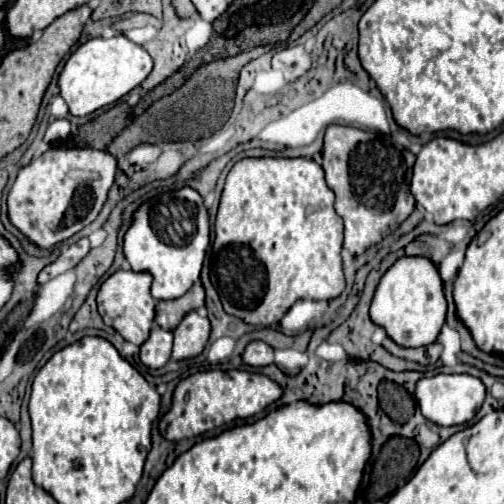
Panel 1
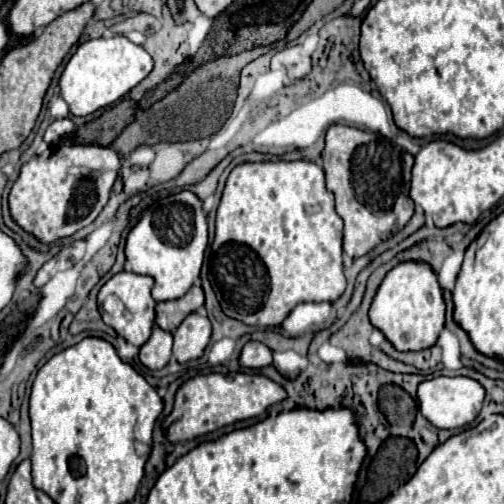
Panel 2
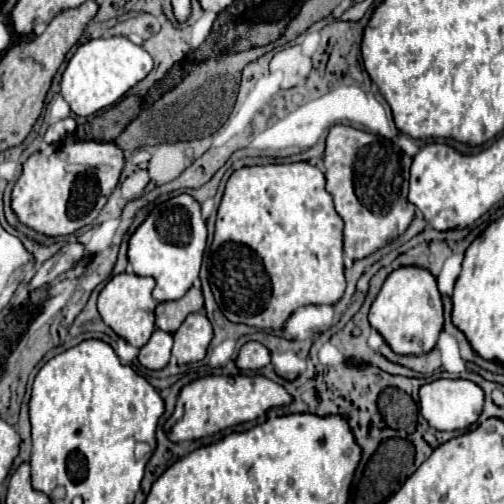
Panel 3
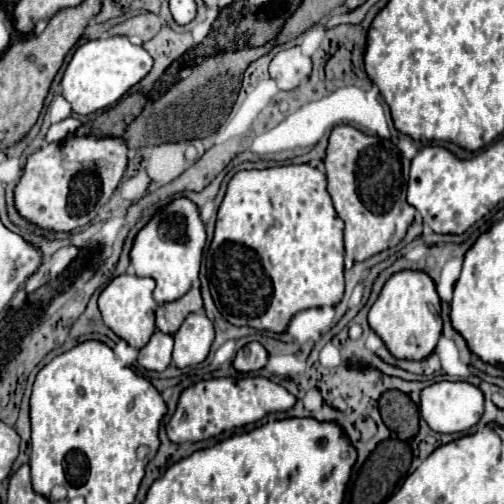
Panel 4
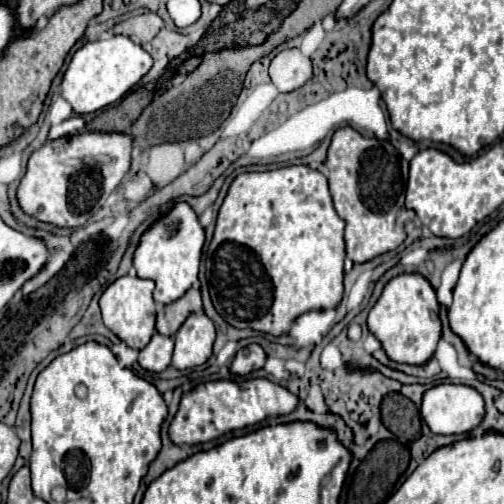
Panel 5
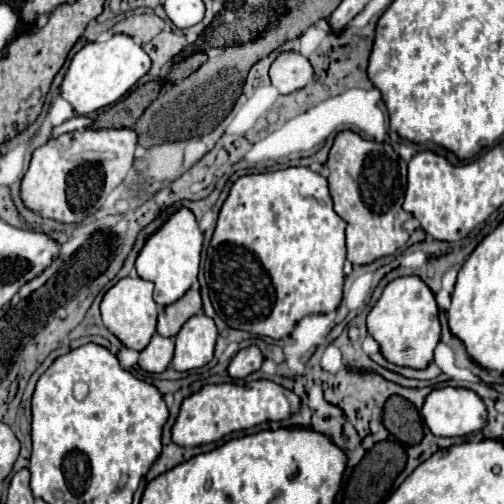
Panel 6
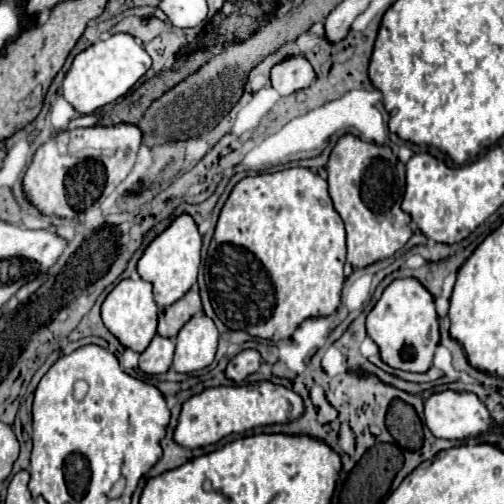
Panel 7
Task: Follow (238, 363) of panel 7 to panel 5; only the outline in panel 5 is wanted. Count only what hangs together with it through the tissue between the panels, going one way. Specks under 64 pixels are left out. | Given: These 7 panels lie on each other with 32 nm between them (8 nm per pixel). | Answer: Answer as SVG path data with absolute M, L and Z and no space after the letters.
M250 344L250 346L236 352L236 358L234 358L230 370L238 376L246 376L252 370L260 370L264 366L264 362L266 362L266 352L262 350L262 346Z

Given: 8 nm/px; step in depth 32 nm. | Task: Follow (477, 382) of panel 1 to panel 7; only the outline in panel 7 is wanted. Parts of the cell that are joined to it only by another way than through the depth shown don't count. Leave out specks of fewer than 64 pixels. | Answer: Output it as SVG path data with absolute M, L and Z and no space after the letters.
M444 390L444 392L432 394L424 404L424 420L436 438L448 438L448 440L464 440L470 436L480 436L482 432L486 432L492 426L490 412L476 394L454 392L454 390Z

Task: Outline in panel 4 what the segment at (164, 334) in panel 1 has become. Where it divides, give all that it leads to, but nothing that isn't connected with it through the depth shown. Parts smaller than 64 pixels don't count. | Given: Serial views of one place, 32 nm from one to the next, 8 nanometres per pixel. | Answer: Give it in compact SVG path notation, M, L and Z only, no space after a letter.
M156 330L150 342L140 350L140 356L138 356L140 366L144 366L146 370L156 370L156 372L164 370L172 358L172 344L174 340L170 334Z

